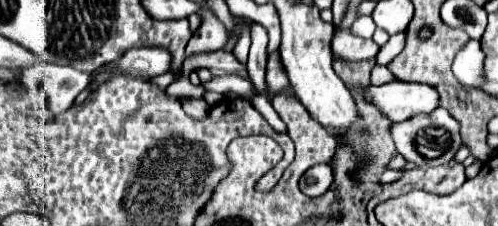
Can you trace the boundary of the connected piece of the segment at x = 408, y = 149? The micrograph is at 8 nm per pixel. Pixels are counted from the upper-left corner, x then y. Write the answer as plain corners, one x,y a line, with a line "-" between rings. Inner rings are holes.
442,107
430,115
416,115
408,121
394,123
392,125
392,137
394,137
398,153
404,155
406,161
416,163
420,167
448,165
454,159
454,155
458,153
458,149
462,147
460,123
456,123
456,119
452,119
452,115
448,111
444,111

